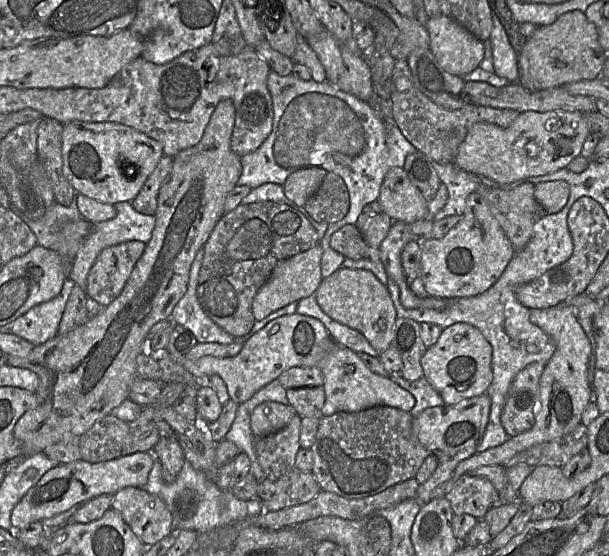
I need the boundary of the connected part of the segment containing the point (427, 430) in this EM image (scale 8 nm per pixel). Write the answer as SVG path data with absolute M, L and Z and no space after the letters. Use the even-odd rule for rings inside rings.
M483 393L461 400L453 405L442 405L424 409L413 417L412 428L418 441L436 456L438 465L433 474L419 484L415 498L423 503L432 499L432 491L448 481L459 462L469 458L476 452L476 447L485 432L491 407L491 399Z

